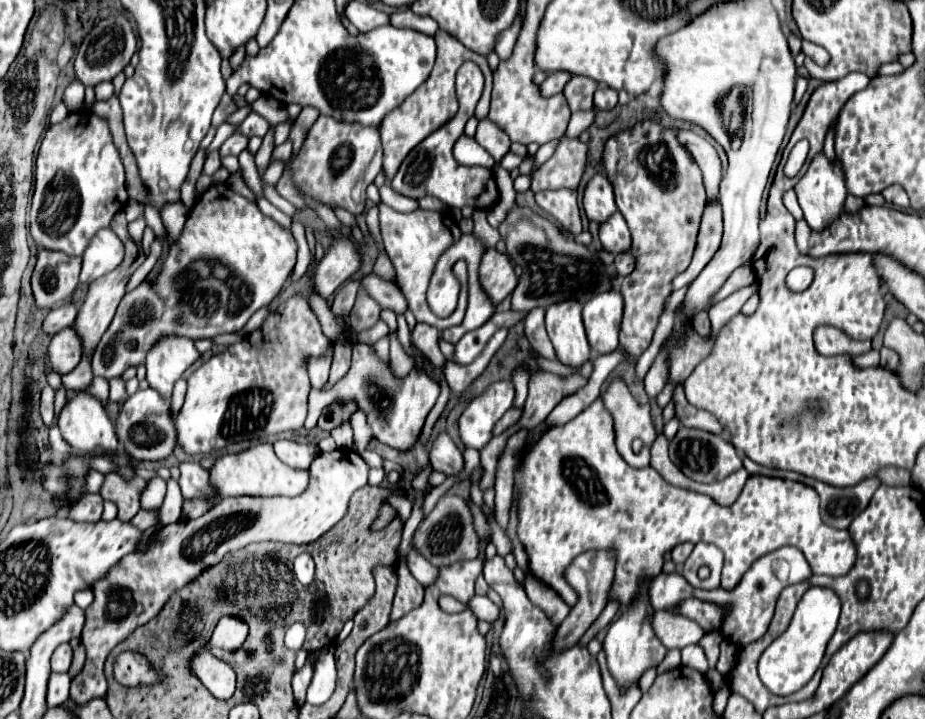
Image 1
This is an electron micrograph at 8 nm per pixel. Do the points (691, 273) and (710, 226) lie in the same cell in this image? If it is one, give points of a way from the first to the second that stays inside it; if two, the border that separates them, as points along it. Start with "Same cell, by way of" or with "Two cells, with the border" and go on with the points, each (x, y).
Same cell, by way of (704, 249)

